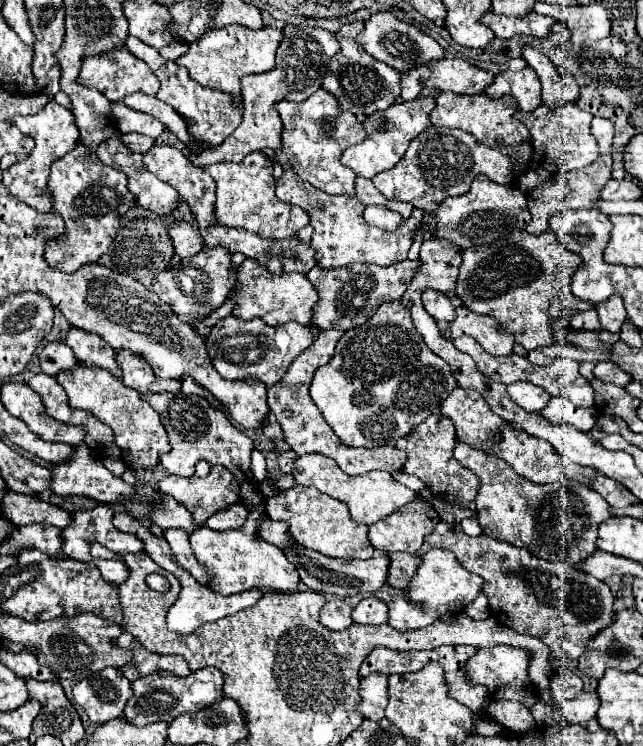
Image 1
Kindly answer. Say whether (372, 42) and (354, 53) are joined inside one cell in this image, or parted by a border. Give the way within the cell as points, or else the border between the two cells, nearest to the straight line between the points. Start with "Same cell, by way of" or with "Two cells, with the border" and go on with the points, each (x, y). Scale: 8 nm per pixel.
Two cells, with the border (364, 22), (364, 29), (357, 35), (356, 40), (377, 61), (382, 61), (402, 74)

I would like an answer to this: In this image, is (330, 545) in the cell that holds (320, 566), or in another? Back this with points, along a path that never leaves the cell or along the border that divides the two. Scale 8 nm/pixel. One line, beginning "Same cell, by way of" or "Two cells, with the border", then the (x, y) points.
Two cells, with the border (291, 535), (295, 536), (295, 539), (300, 544), (305, 545), (305, 547), (329, 557), (365, 560), (371, 559), (378, 552)

